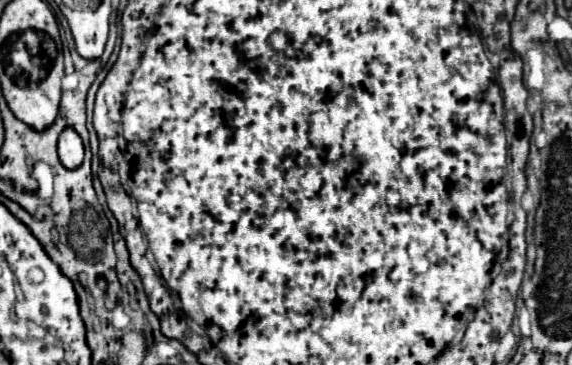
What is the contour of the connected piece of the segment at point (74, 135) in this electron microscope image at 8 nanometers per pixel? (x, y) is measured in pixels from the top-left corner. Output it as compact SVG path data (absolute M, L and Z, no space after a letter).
M65 127L65 131L59 135L59 159L69 169L81 165L83 141L73 127Z

